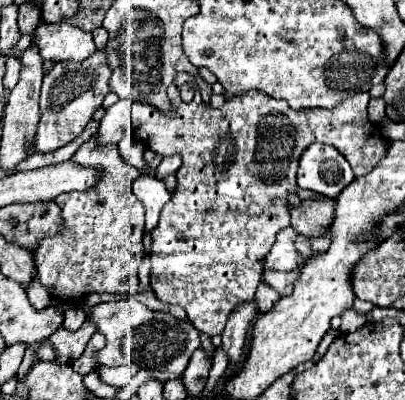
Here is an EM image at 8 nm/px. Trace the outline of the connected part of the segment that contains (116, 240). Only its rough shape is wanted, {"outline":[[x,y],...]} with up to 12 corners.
{"outline":[[117,146],[73,162],[97,186],[55,198],[37,272],[51,298],[135,294],[145,208]]}

